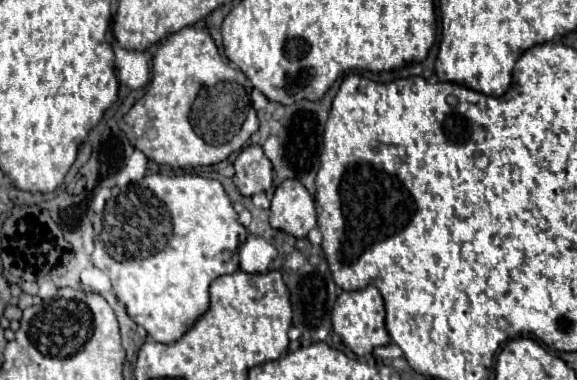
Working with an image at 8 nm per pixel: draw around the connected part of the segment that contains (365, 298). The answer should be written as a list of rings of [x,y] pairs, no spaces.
[[[370,285],[360,291],[344,291],[336,299],[336,305],[332,309],[332,329],[336,335],[340,335],[342,343],[352,353],[362,357],[362,355],[370,355],[374,351],[374,347],[390,343],[390,335],[384,327],[384,317],[386,317],[384,299],[382,299],[380,291],[374,285]]]

